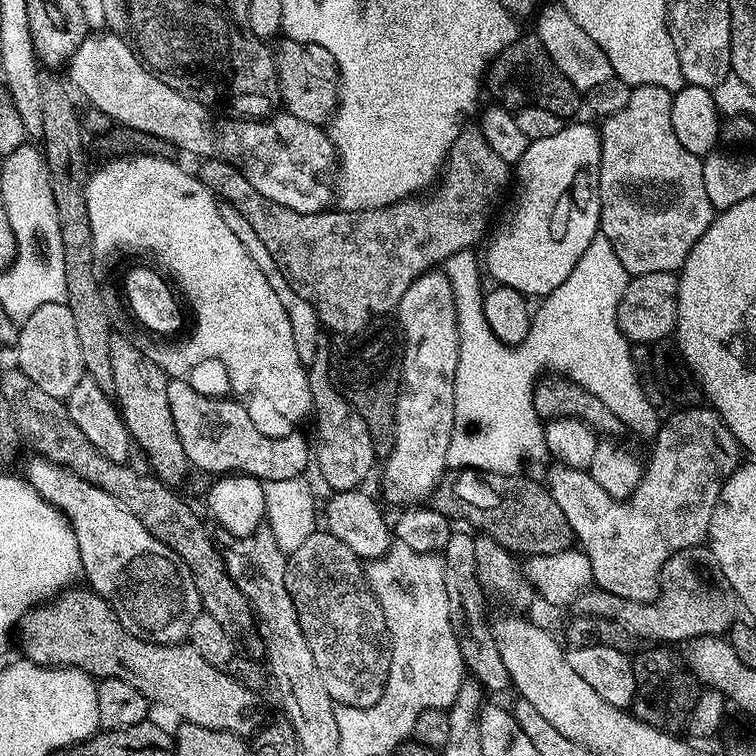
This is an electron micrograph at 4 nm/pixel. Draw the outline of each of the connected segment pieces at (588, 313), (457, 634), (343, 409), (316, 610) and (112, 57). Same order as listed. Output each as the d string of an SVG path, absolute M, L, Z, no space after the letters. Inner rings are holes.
M598 234L592 239L578 266L570 270L570 278L566 278L566 282L562 282L558 290L539 301L540 309L535 309L532 325L524 341L513 345L503 344L486 322L485 289L480 288L482 264L476 254L472 250L458 252L442 264L442 271L448 277L456 299L456 322L460 343L454 386L454 430L448 451L449 465L456 470L475 468L485 474L516 474L521 471L520 463L523 460L540 460L543 456L547 457L549 450L544 445L544 424L532 405L532 390L545 370L567 376L578 386L590 390L590 394L600 399L602 406L606 406L610 414L614 414L623 422L625 429L633 428L640 436L655 437L662 423L661 417L656 417L658 408L643 396L635 362L631 358L632 344L620 333L616 321L618 302L622 302L622 294L630 277L622 262L618 262L618 254L614 254L614 246L610 246L607 238Z
M453 530L442 553L446 598L450 598L450 626L454 626L454 638L458 638L458 650L462 650L465 669L471 673L476 682L489 693L509 691L510 681L506 665L502 662L502 654L498 654L498 646L492 637L489 617L484 617L486 593L479 584L478 574L475 572L477 569L477 559L474 555L476 536L471 531L468 532Z
M321 338L318 350L314 354L314 362L307 365L310 394L312 395L312 412L316 416L316 440L314 436L314 468L329 484L333 493L359 489L364 479L372 472L372 463L378 460L374 450L374 442L370 438L370 430L366 430L366 422L362 422L362 414L346 402L346 398L332 384L328 373L328 353L330 344Z
M317 530L298 546L298 550L287 553L286 556L286 590L294 602L294 610L298 614L298 622L302 626L302 634L306 634L306 642L310 646L310 654L314 654L314 662L322 677L322 683L326 685L326 694L330 694L333 704L346 708L369 708L382 698L384 687L390 674L390 662L392 661L392 641L388 639L388 627L386 618L382 614L382 606L376 601L376 595L368 589L368 581L364 579L362 571L362 560L356 556L344 542L340 542L334 534L327 530Z
M113 32L89 34L80 43L78 50L74 50L66 65L67 72L71 87L77 93L80 91L92 103L91 107L108 117L109 121L126 128L142 130L145 134L154 134L173 144L181 153L189 152L195 158L212 158L217 155L218 128L212 125L208 117L211 116L209 109L166 86L166 82L154 78L152 71L136 57L132 47Z

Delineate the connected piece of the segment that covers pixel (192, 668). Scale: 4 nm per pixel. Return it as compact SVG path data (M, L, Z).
M69 586L55 597L51 602L45 602L35 608L31 608L23 618L20 619L18 625L18 633L20 632L20 648L23 659L30 661L32 664L40 664L43 668L77 668L82 670L86 675L100 680L109 680L110 678L118 678L122 682L130 682L130 686L134 686L134 690L138 690L153 705L161 704L164 708L169 708L179 719L186 724L194 726L206 726L210 730L226 730L230 734L238 734L245 738L255 737L265 723L266 717L260 709L261 697L254 690L246 690L246 686L242 686L242 682L234 682L234 678L230 678L227 671L223 668L215 668L210 662L206 662L206 658L202 658L202 654L198 654L198 650L194 650L192 645L187 642L179 644L155 644L154 642L146 642L142 638L138 638L134 634L130 634L130 630L126 630L126 626L122 626L122 622L114 614L112 607L99 596L98 593L92 591L87 586Z

